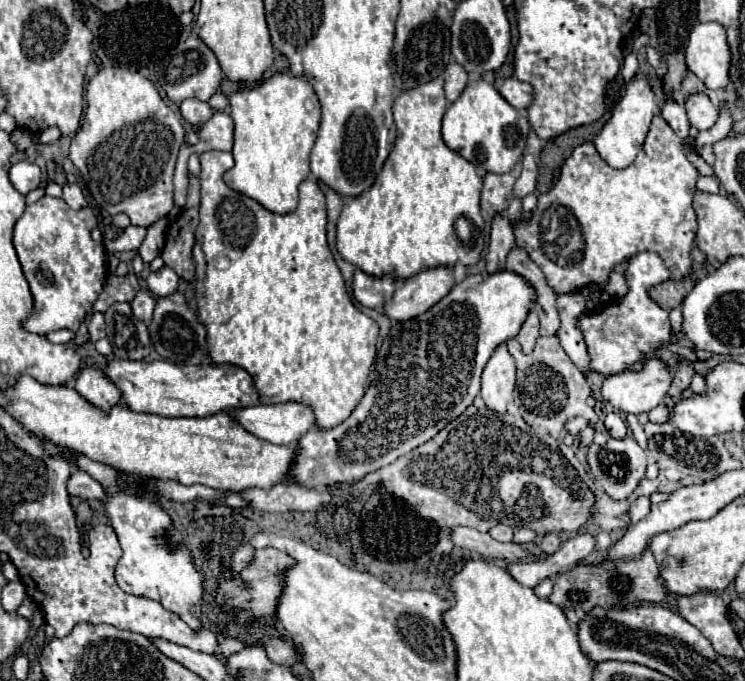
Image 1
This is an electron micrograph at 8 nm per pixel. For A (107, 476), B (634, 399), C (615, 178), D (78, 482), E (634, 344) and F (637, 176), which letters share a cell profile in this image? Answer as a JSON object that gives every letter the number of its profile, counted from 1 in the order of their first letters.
{"A":1,"B":2,"C":3,"D":4,"E":5,"F":3}

